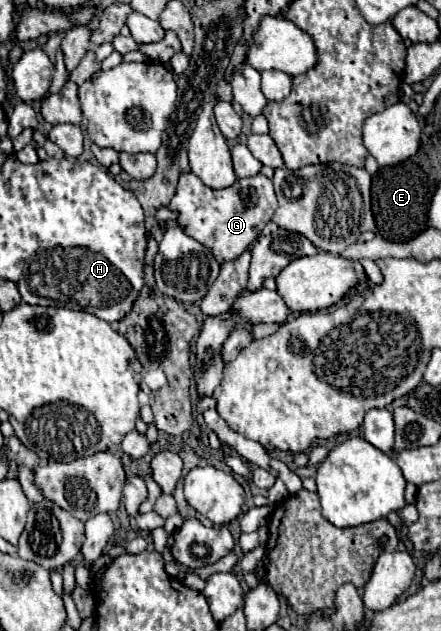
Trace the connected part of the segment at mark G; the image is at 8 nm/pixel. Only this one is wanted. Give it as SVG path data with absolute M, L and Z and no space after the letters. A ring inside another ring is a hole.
M188 171L180 173L176 195L166 207L178 213L178 227L188 233L188 237L208 245L208 249L216 253L216 261L224 265L238 259L272 219L276 209L276 195L272 181L260 173L256 177L236 179L234 185L224 189L210 189L194 173Z

